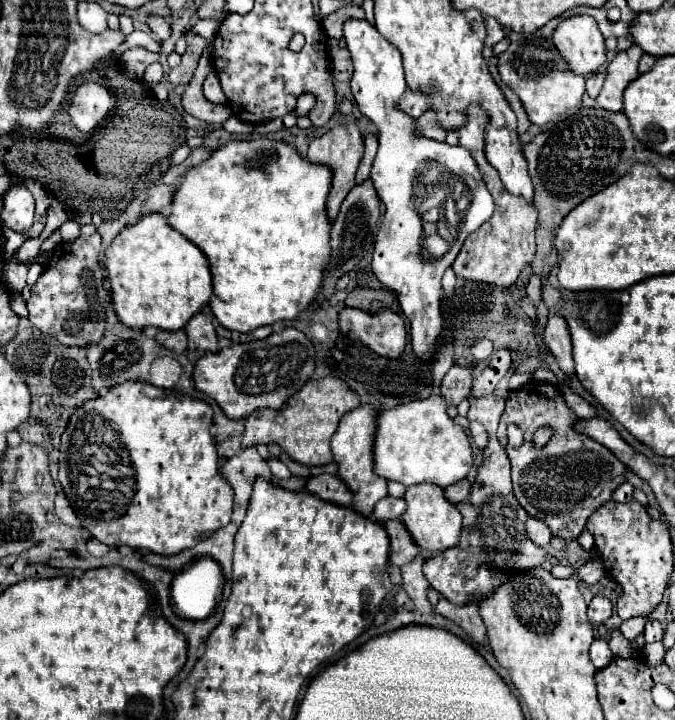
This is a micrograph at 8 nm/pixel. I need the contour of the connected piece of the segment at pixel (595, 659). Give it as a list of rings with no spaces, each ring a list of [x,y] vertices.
[[[596,639],[590,647],[590,661],[594,663],[596,669],[600,667],[606,667],[610,661],[612,661],[612,651],[608,647],[608,641],[606,639]]]

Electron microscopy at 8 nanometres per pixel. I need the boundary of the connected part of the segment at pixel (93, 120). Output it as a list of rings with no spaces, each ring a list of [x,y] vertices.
[[[86,81],[76,89],[74,101],[68,113],[70,113],[72,123],[82,133],[89,133],[101,125],[107,118],[110,107],[113,106],[113,98],[106,86]]]

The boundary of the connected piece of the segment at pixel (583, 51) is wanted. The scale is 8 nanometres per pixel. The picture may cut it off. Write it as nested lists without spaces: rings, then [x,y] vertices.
[[[574,15],[564,19],[554,29],[552,43],[572,73],[588,77],[606,63],[604,37],[590,15]]]

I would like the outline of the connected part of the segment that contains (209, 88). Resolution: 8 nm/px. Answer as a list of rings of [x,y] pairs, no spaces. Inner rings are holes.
[[[210,73],[204,79],[204,97],[214,105],[226,105],[228,103],[228,99],[226,99],[226,95],[224,95],[218,79],[216,79],[216,73]]]

